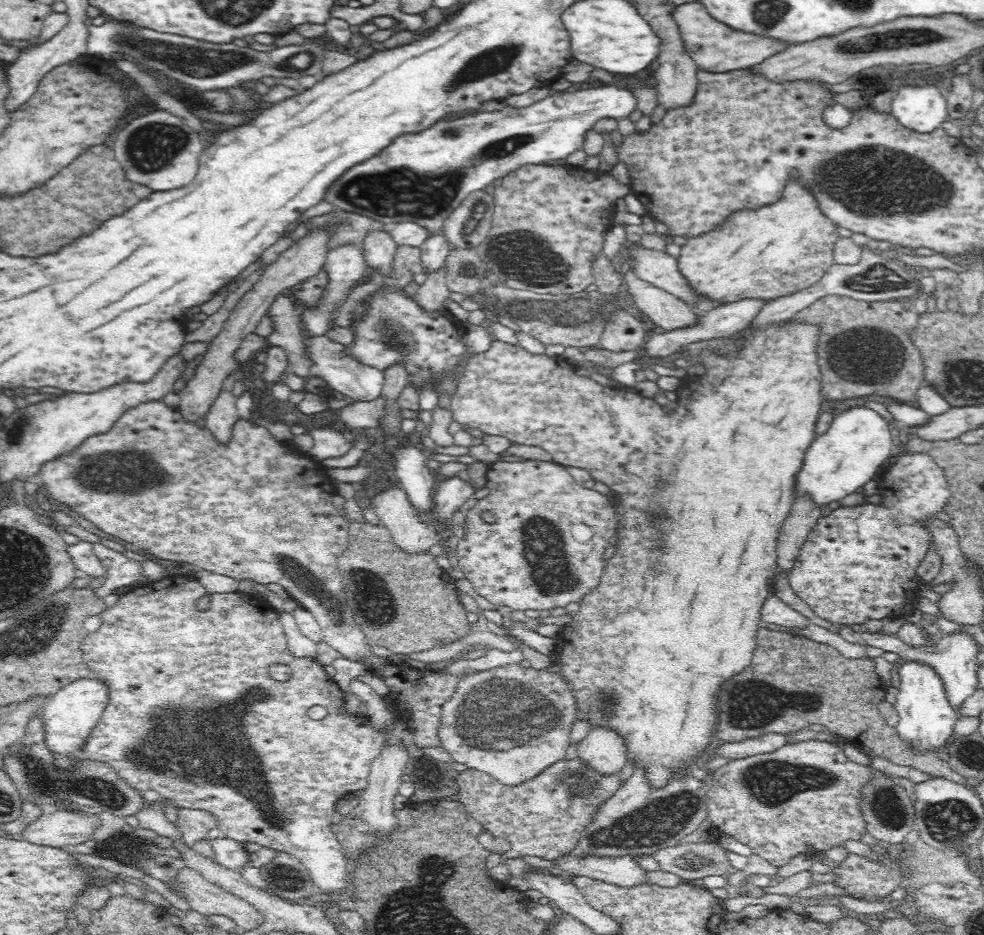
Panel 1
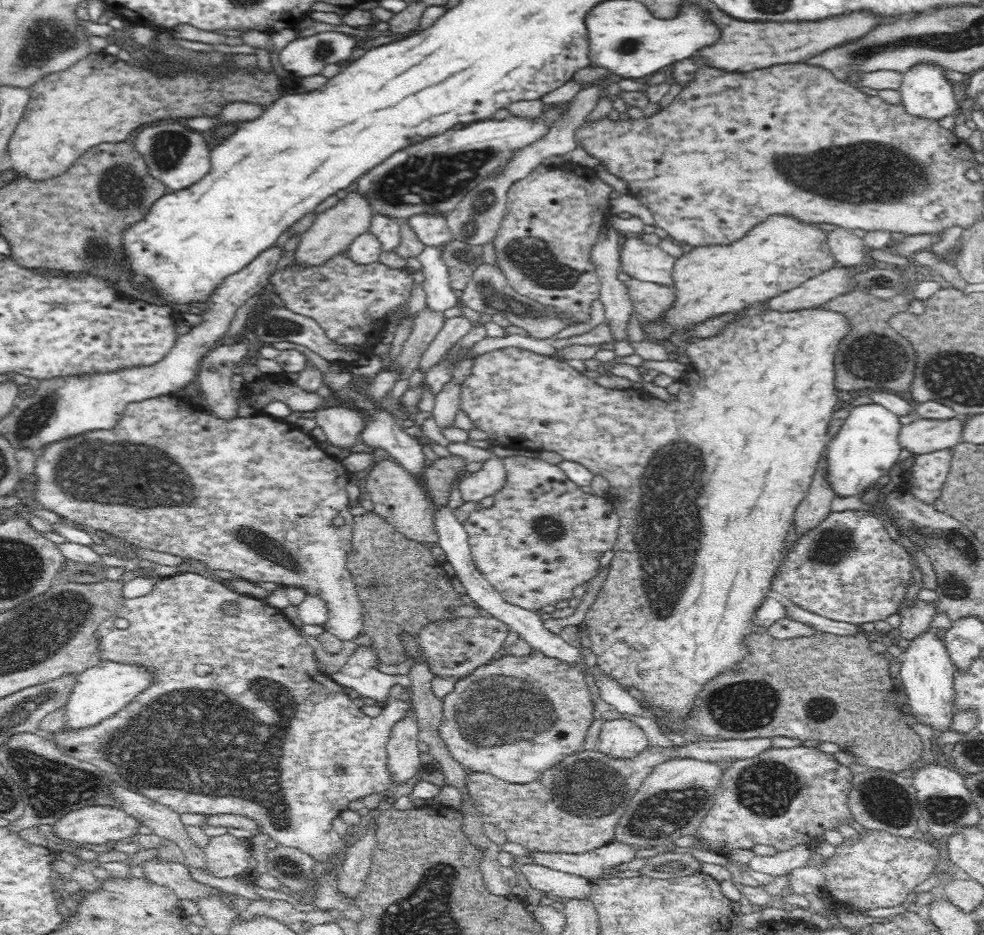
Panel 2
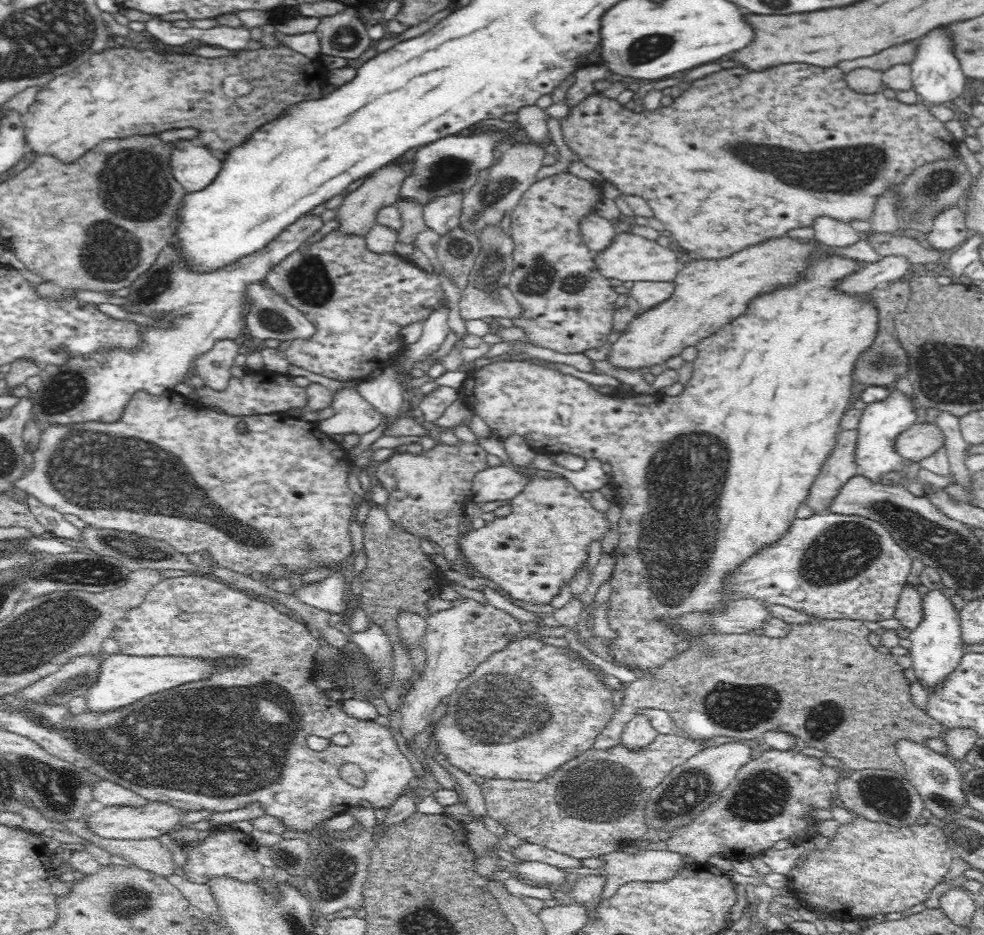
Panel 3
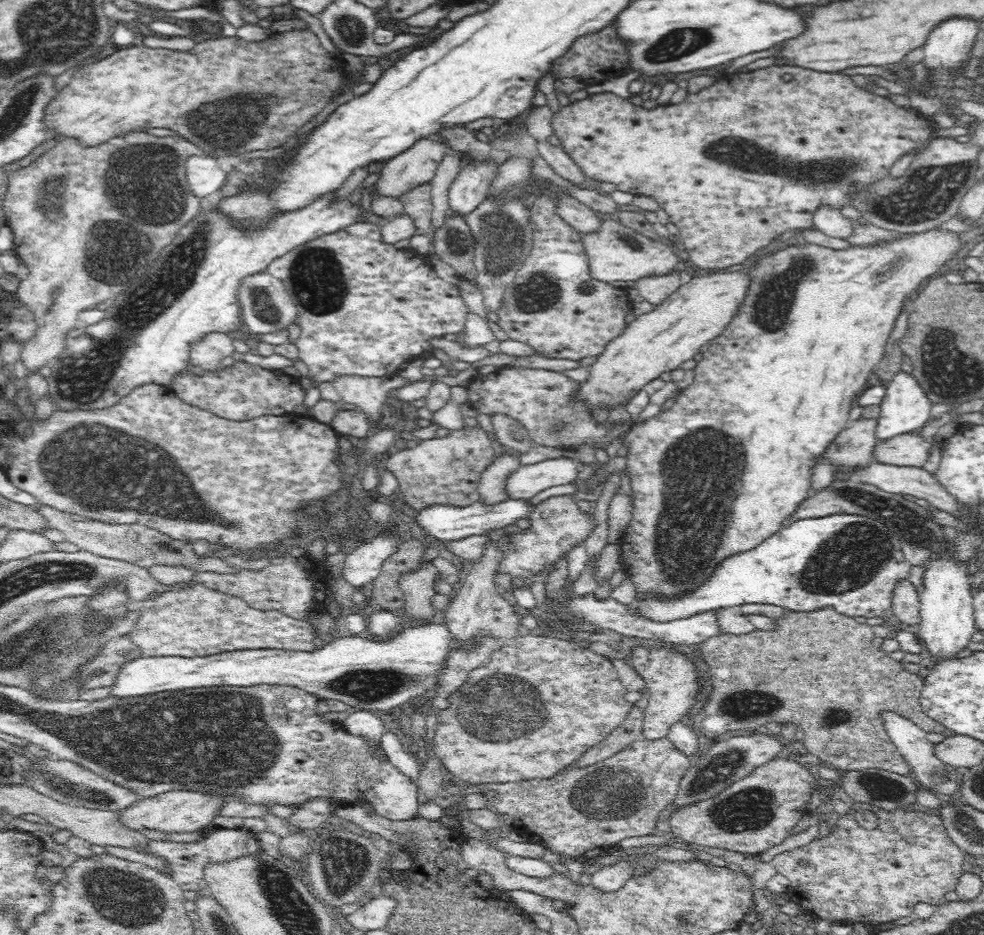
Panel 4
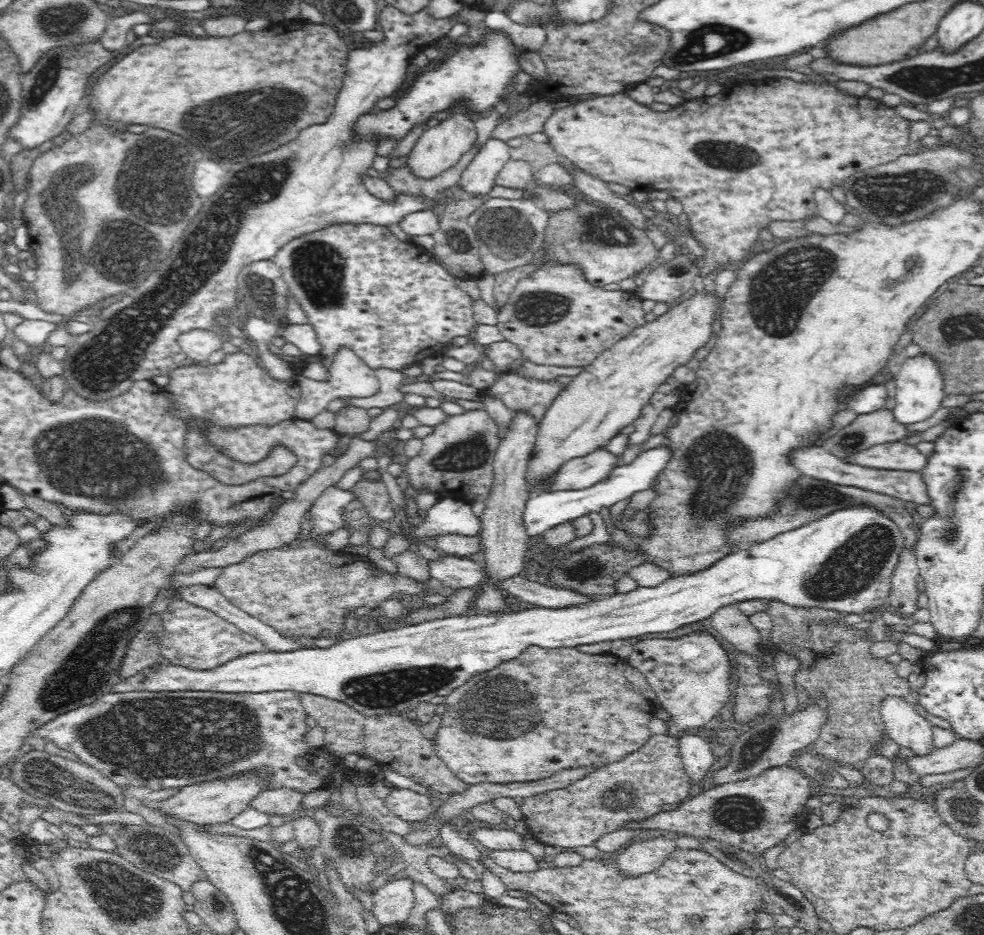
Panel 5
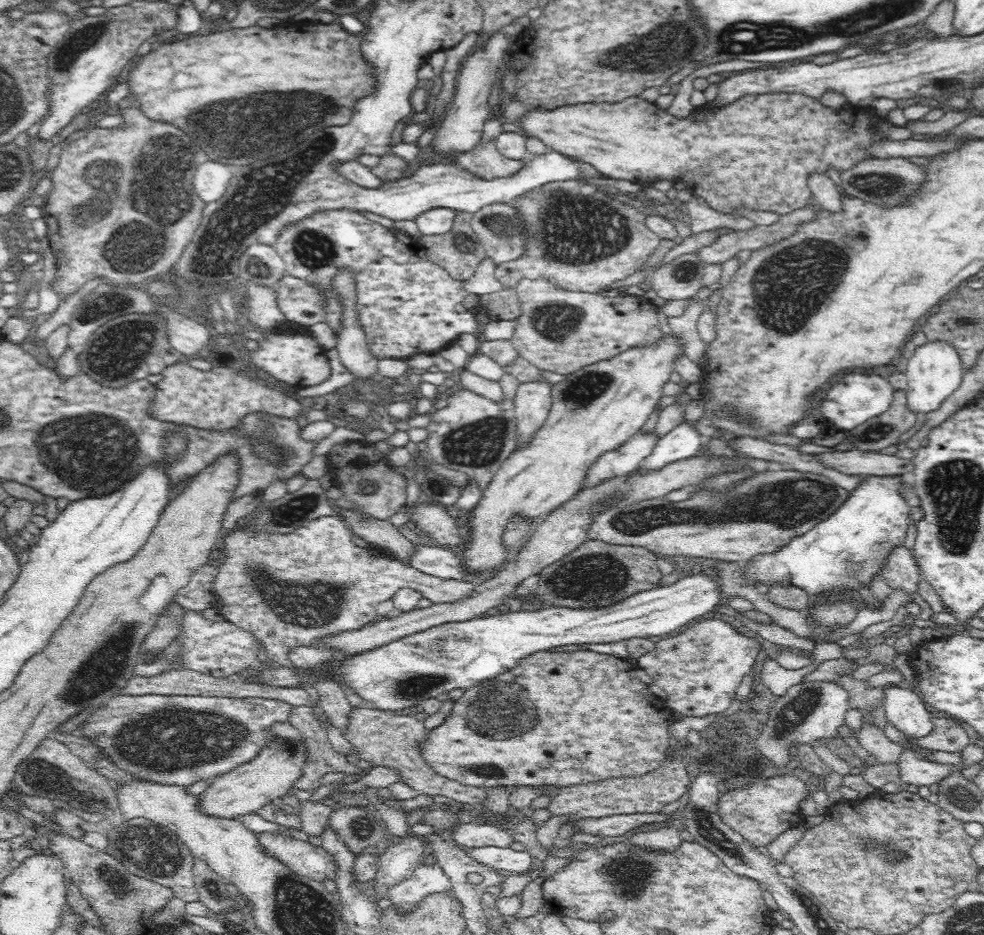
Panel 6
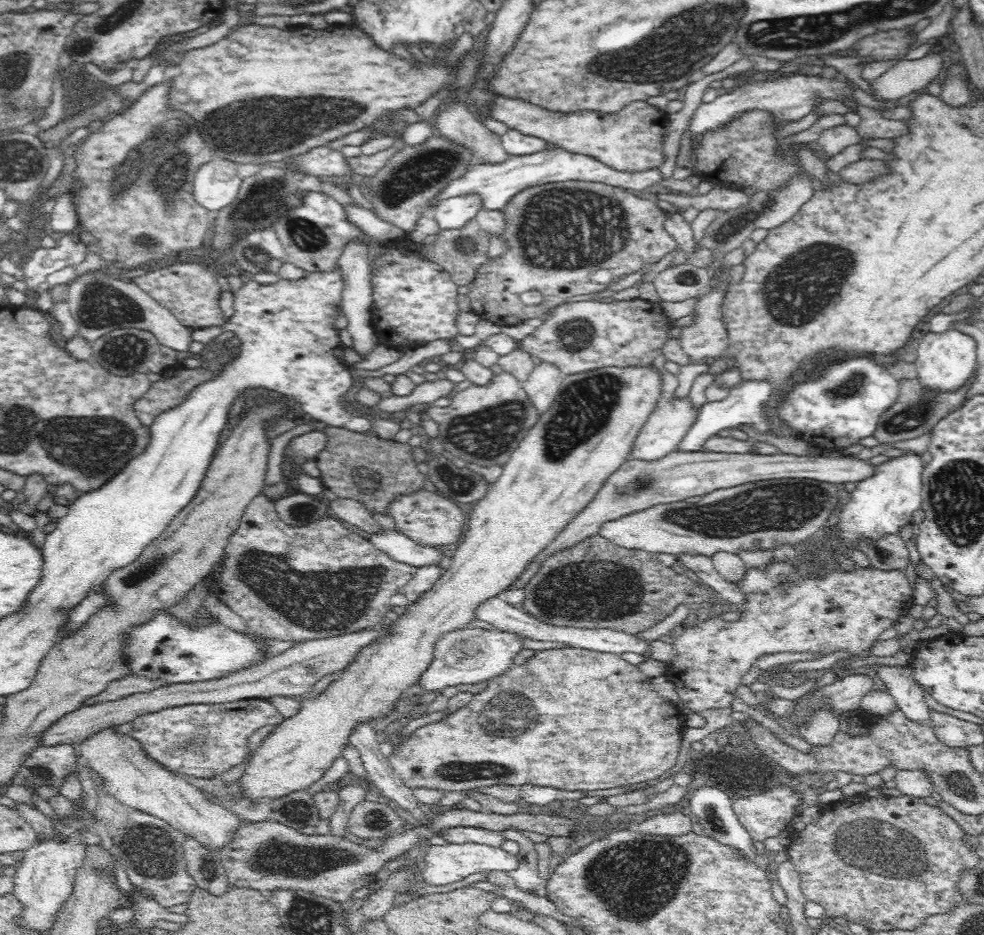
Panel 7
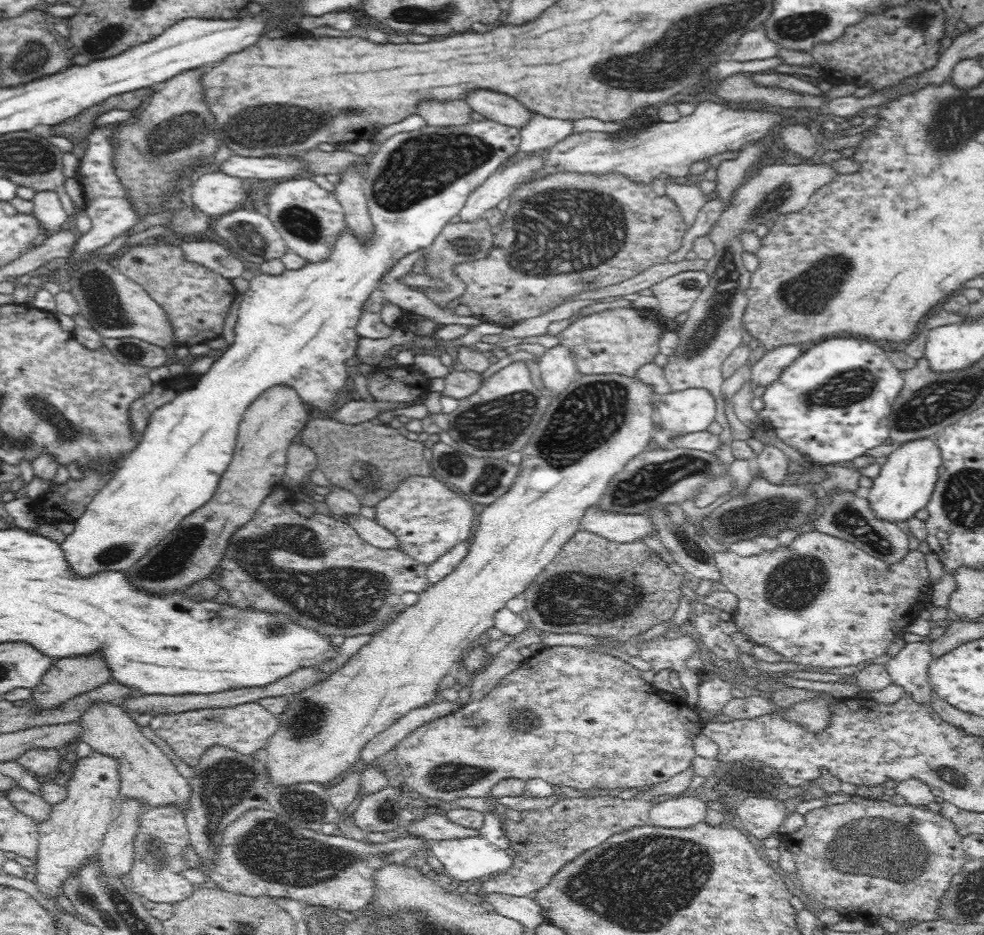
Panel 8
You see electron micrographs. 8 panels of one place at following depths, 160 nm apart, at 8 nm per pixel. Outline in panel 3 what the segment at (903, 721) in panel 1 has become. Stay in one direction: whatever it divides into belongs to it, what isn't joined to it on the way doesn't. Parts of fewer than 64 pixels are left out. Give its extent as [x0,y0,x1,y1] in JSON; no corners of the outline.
[908,589,964,696]

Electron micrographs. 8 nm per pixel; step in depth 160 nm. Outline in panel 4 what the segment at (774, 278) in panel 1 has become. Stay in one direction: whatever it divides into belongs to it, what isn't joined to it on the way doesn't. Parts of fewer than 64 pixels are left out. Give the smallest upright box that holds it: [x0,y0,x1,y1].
[580,270,752,408]

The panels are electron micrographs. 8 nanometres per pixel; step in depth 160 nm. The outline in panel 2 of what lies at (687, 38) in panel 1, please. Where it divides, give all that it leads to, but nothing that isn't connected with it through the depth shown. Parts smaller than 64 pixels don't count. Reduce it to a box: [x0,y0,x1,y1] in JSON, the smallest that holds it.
[695,7,880,72]

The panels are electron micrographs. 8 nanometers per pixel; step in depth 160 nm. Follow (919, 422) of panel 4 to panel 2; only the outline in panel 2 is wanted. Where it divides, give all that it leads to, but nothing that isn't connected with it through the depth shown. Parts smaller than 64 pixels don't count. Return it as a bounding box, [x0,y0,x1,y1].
[823,402,902,497]

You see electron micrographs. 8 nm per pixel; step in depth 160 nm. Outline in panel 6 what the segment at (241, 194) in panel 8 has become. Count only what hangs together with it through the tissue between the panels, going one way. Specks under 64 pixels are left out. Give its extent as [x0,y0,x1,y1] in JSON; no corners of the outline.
[193,161,233,203]

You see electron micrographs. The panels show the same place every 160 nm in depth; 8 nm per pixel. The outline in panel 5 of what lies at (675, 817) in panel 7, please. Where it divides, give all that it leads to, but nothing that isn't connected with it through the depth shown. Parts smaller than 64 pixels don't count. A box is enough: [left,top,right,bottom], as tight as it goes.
[613,837,677,878]

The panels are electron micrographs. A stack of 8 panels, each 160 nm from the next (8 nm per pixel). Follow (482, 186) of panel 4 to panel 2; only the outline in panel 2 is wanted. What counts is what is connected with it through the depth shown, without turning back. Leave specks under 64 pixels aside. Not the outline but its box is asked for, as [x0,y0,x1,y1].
[406,215,454,247]

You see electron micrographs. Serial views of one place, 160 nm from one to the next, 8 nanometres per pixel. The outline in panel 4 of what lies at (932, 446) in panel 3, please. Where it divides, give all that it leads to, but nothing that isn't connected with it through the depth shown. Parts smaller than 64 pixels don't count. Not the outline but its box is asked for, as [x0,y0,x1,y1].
[875,432,930,467]

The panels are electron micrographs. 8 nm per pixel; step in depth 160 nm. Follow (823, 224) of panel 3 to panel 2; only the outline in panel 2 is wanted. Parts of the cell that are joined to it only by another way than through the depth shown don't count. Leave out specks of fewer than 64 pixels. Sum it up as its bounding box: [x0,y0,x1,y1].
[827,227,864,268]

